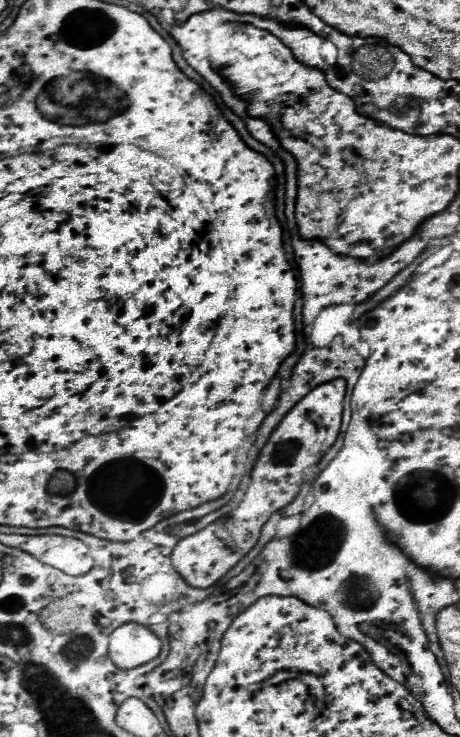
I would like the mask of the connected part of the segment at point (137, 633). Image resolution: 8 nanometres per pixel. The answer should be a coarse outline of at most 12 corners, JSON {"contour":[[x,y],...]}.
{"contour":[[142,624],[110,634],[108,658],[136,668],[160,654],[160,640]]}

